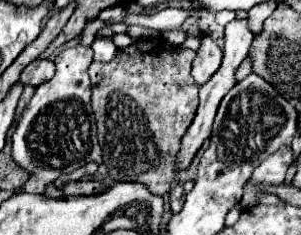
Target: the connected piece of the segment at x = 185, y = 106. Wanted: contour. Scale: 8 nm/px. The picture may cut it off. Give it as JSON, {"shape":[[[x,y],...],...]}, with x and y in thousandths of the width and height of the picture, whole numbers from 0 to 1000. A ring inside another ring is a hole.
{"shape":[[[542,166],[515,174],[449,174],[442,191],[395,209],[369,268],[309,260],[296,285],[302,370],[309,370],[309,481],[322,506],[322,583],[342,634],[342,702],[355,702],[362,745],[382,770],[455,770],[502,804],[502,821],[548,830],[588,745],[588,651],[601,634],[601,583],[641,515],[641,481],[661,447],[661,362],[635,328],[635,268],[648,217],[588,217]]]}

